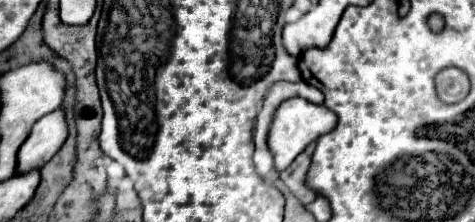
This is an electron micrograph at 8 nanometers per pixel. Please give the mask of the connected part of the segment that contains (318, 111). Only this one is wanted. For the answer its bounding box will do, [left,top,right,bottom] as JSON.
[268,97,336,171]

